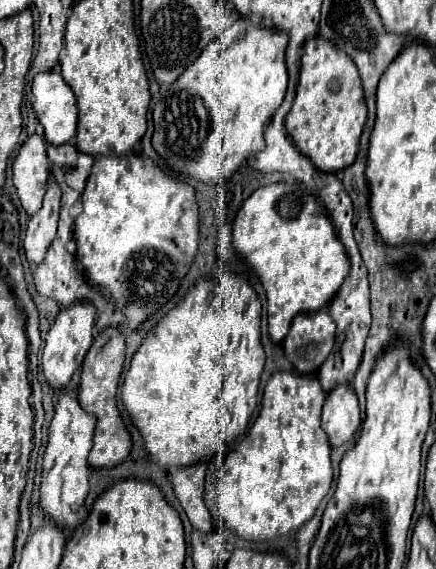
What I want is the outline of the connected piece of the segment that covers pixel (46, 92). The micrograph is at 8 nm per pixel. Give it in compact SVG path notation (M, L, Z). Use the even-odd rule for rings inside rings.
M56 71L38 73L32 83L34 111L50 145L66 145L76 135L76 97Z

